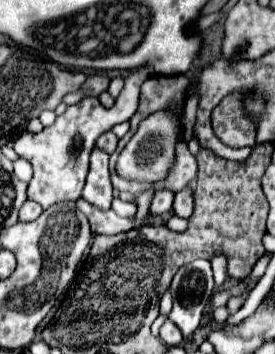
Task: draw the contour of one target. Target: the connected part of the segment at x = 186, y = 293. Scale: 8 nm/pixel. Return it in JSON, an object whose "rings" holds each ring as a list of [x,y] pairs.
{"rings":[[[197,259],[179,267],[169,291],[173,295],[173,311],[169,313],[169,319],[187,337],[199,327],[201,315],[213,295],[211,263]]]}

